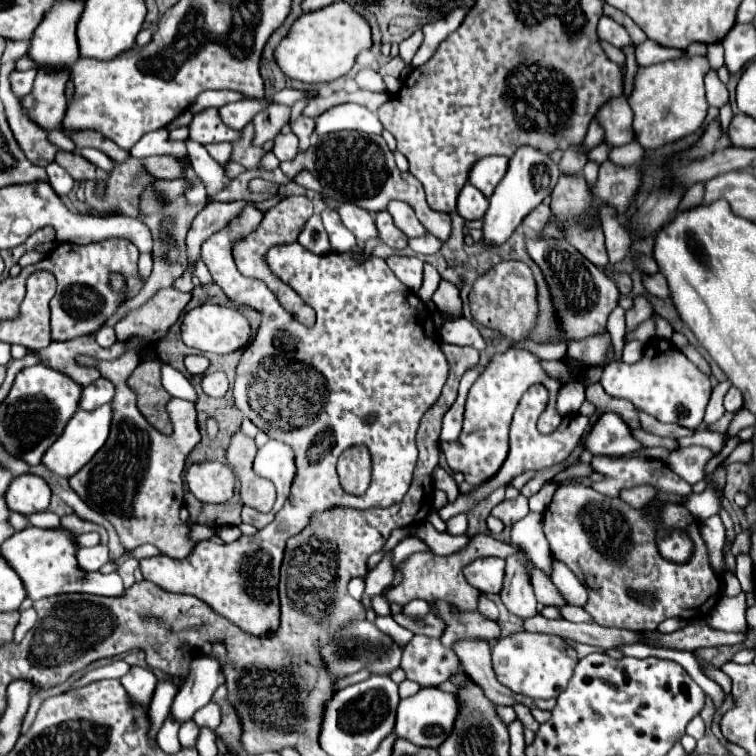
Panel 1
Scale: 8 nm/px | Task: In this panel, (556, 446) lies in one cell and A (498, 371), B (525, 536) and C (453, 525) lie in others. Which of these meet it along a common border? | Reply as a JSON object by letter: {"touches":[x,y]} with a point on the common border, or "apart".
{"A":{"touches":[535,424]},"B":"apart","C":{"touches":[454,515]}}

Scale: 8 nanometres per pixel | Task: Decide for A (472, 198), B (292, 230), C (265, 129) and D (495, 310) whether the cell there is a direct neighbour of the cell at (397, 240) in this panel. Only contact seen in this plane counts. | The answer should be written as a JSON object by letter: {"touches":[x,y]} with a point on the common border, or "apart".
{"A":"apart","B":"apart","C":"apart","D":"apart"}

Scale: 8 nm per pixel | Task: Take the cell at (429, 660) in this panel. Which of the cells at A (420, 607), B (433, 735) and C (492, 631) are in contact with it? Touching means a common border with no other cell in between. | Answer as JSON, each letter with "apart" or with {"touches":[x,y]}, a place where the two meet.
{"A":"apart","B":{"touches":[430,685]},"C":{"touches":[444,645]}}

